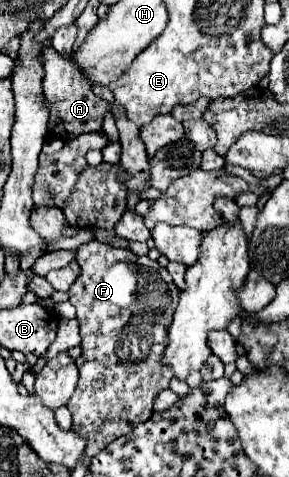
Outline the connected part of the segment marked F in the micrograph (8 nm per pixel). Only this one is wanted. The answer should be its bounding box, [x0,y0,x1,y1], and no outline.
[67,241,181,459]

